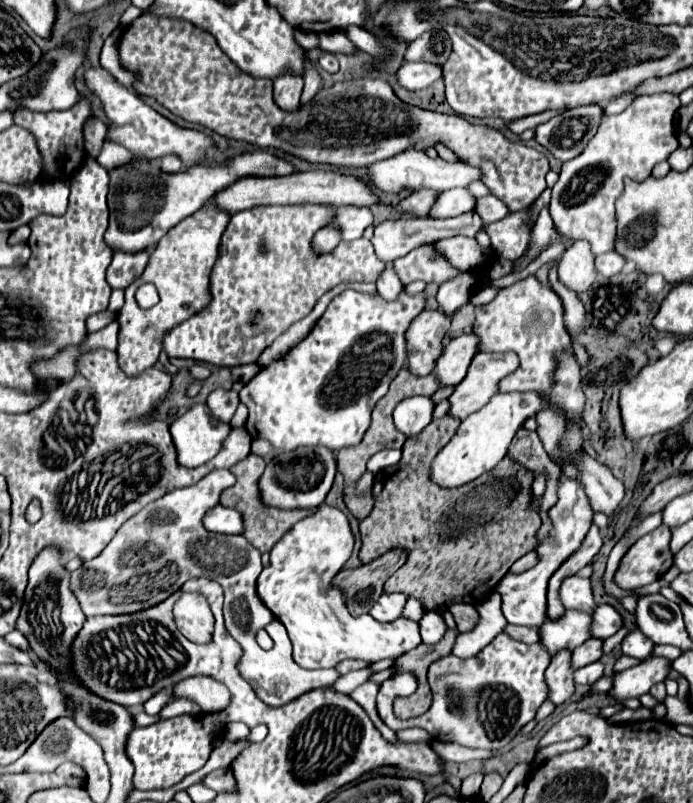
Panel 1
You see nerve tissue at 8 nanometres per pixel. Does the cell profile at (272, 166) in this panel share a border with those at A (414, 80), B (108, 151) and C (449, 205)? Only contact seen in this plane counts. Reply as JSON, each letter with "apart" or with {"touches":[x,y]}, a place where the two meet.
{"A":"apart","B":{"touches":[121,166]},"C":"apart"}

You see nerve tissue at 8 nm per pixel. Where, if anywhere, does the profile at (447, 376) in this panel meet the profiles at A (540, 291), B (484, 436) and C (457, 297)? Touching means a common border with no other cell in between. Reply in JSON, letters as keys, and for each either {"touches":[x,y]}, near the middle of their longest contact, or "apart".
{"A":{"touches":[476,339]},"B":"apart","C":"apart"}

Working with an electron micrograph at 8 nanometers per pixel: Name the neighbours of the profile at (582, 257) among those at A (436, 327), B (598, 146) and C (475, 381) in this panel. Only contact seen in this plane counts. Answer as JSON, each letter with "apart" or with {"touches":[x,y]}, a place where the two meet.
{"A":"apart","B":{"touches":[588,244]},"C":"apart"}

